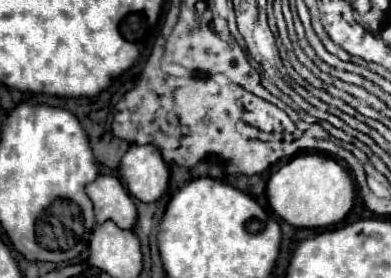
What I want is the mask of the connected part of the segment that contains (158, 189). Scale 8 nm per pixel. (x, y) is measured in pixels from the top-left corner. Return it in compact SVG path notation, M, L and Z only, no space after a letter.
M130 145L118 171L128 191L144 203L158 201L168 189L170 171L154 145Z

